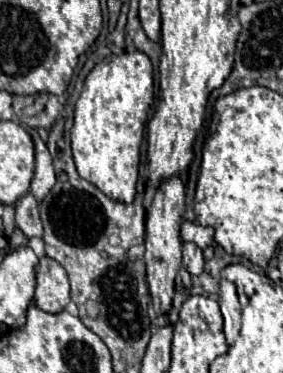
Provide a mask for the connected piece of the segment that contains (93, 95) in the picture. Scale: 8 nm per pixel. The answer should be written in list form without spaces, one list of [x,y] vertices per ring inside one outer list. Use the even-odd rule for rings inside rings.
[[[127,50],[119,56],[103,58],[85,78],[83,92],[75,104],[75,124],[71,130],[71,148],[81,178],[95,184],[103,194],[119,202],[133,202],[139,176],[139,150],[147,124],[147,112],[153,102],[153,64],[141,50]]]

